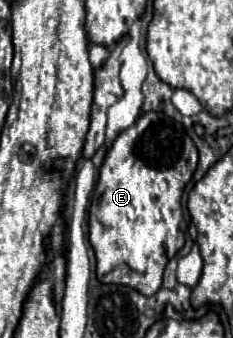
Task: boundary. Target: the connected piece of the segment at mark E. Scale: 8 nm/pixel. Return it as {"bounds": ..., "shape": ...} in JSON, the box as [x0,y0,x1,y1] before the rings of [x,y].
{"bounds":[89,111,197,295],"shape":[[[147,111],[117,135],[99,171],[97,189],[89,207],[89,241],[97,257],[97,277],[105,283],[131,285],[145,295],[157,293],[167,261],[177,253],[177,233],[183,219],[181,195],[197,167],[197,149],[181,123],[163,111]]]}

